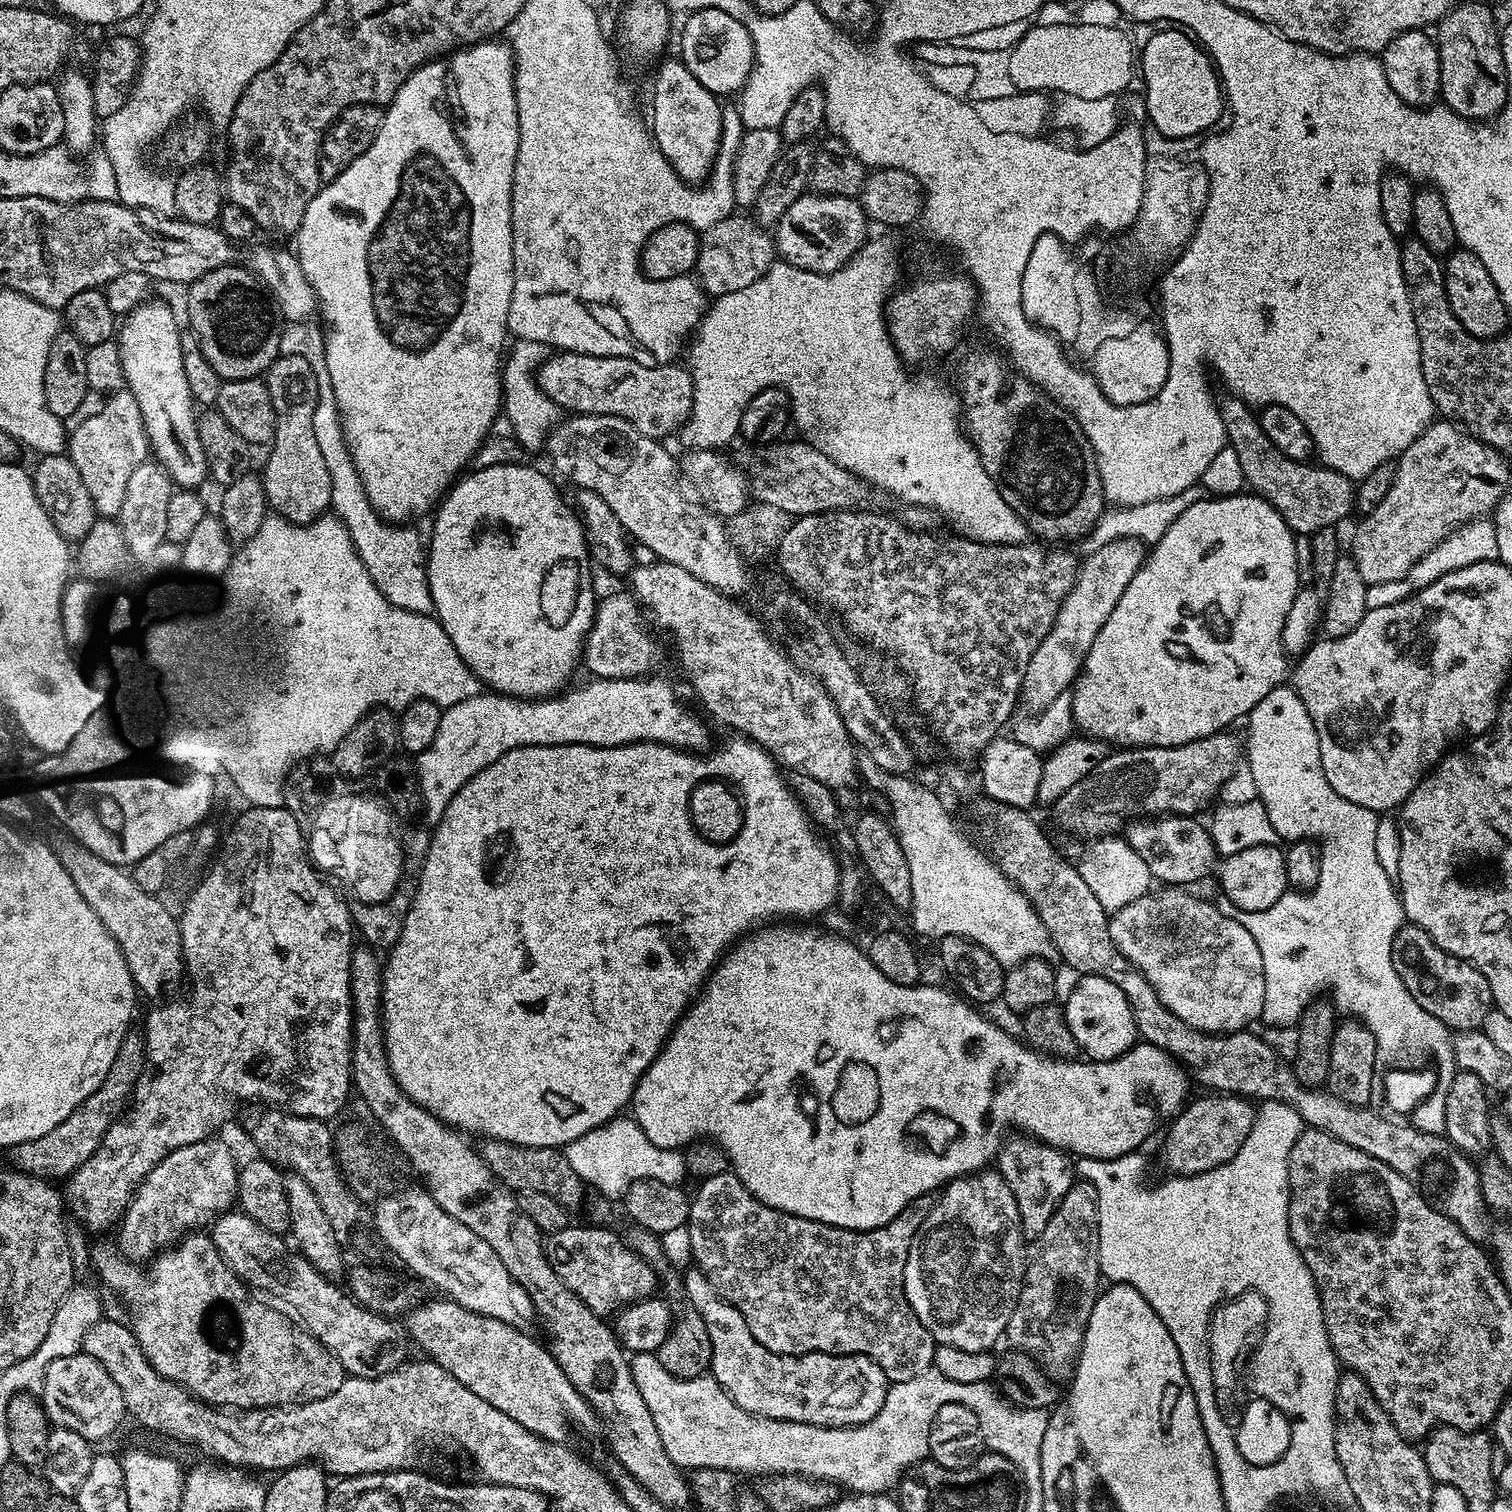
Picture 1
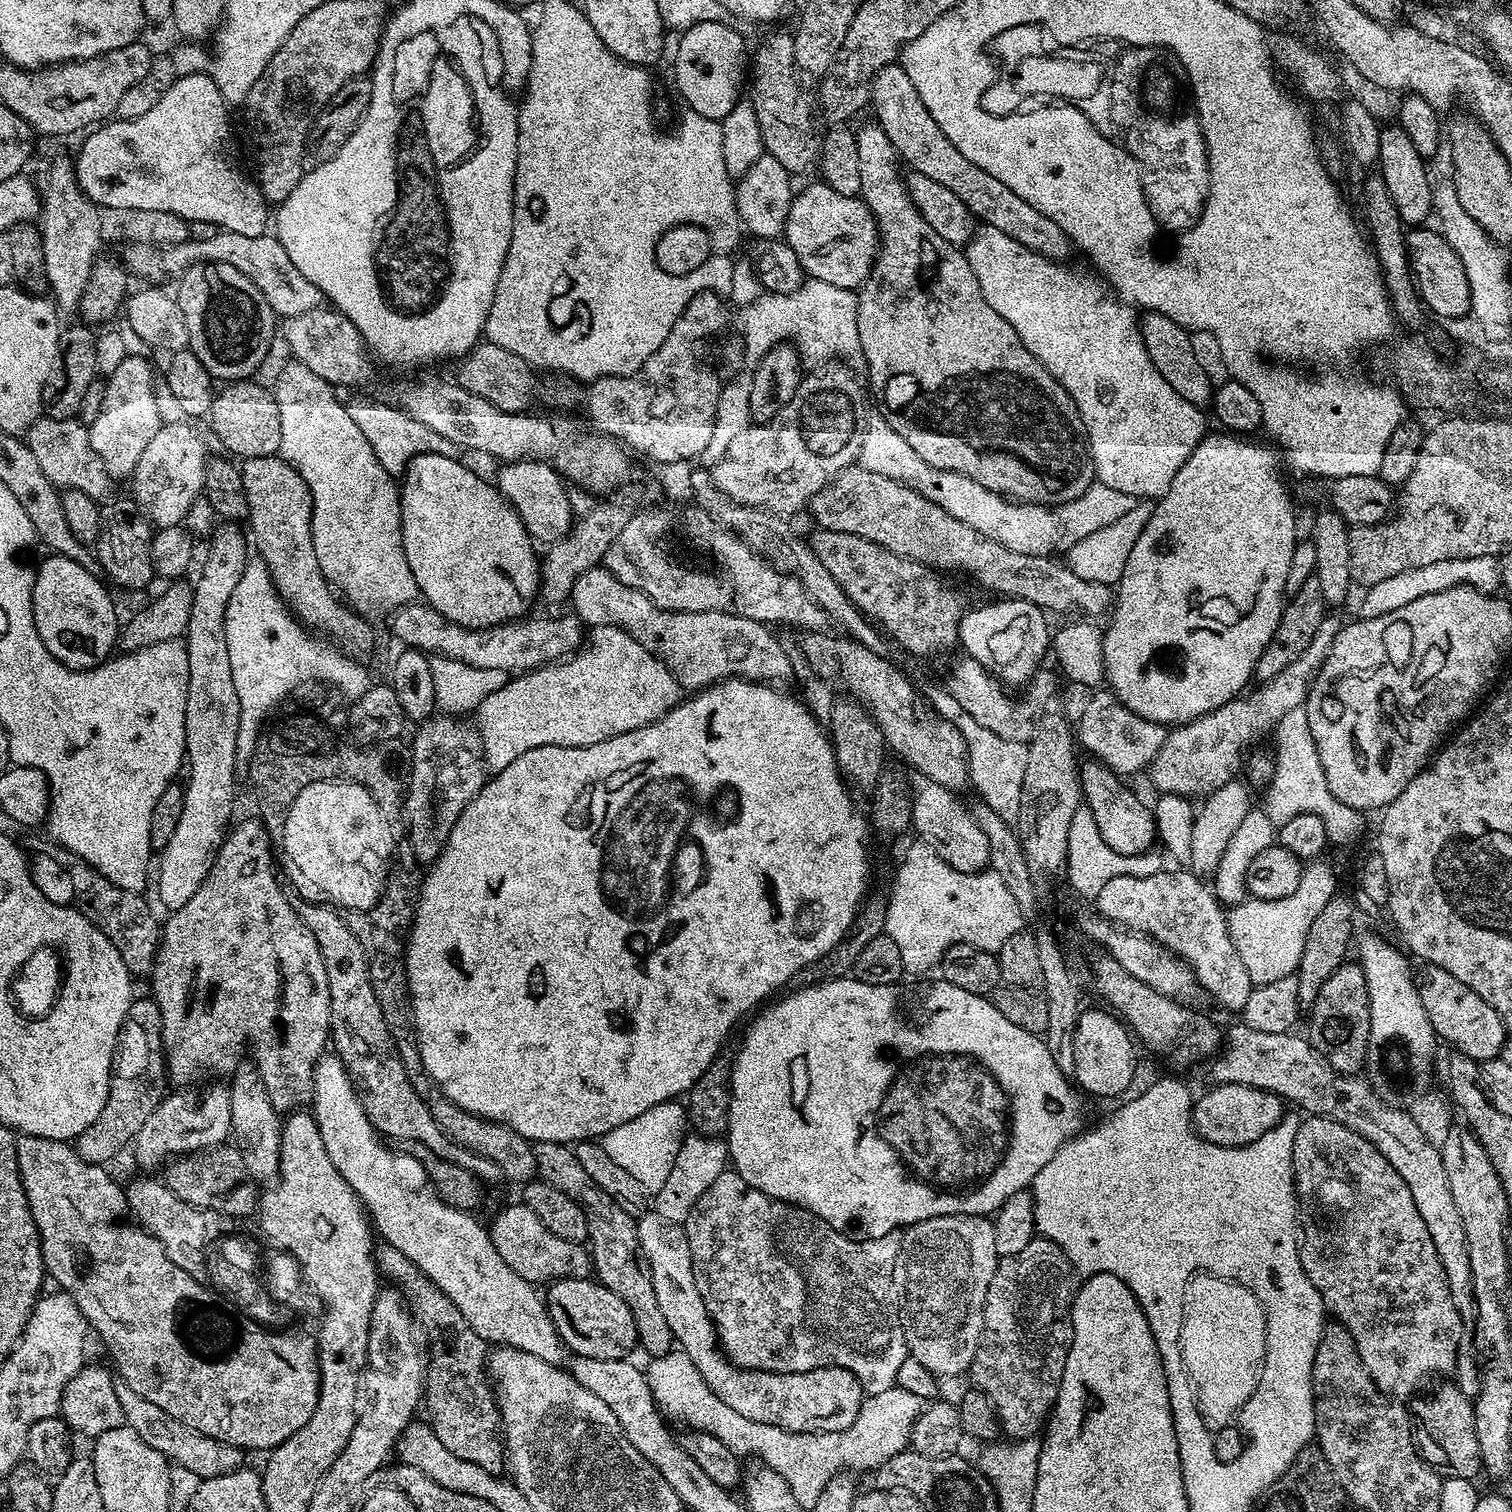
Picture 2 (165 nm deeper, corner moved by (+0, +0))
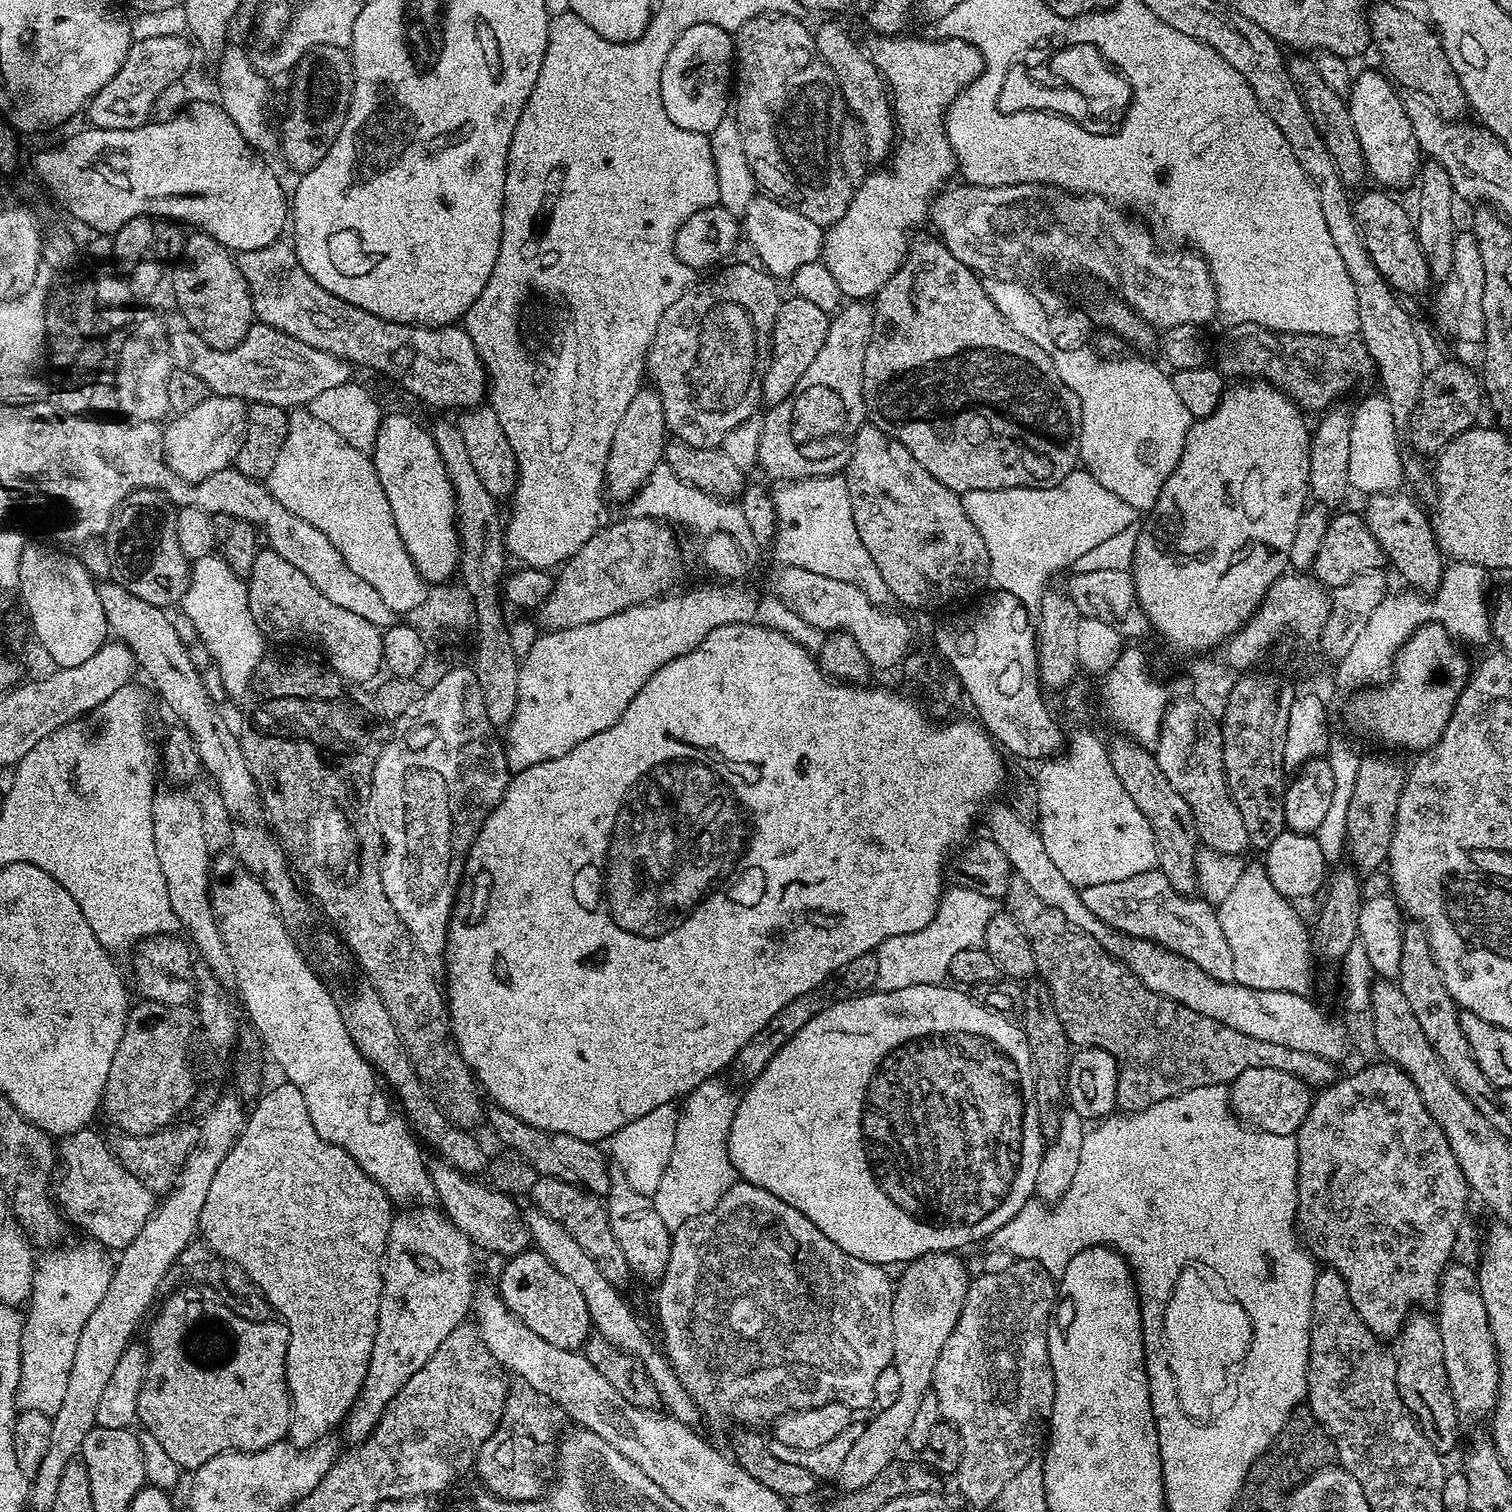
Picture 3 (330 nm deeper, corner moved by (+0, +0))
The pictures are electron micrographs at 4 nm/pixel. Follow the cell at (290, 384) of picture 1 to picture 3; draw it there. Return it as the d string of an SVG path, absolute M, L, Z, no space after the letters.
M262 548L255 556L254 564L251 566L251 574L246 577L248 587L249 610L264 637L271 641L279 638L300 638L308 640L311 647L323 654L321 656L329 668L332 668L345 683L366 682L372 679L383 665L381 638L383 633L375 624L367 622L358 614L345 610L334 604L310 580L302 570L291 566L281 555L272 549Z

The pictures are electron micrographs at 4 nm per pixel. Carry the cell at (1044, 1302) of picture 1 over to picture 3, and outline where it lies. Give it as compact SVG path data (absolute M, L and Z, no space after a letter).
M1016 1260L1010 1270L1002 1270L1002 1274L980 1272L977 1277L969 1283L962 1314L950 1338L946 1338L942 1354L938 1354L930 1392L940 1405L941 1421L953 1426L960 1436L961 1462L954 1481L970 1507L988 1508L999 1501L1010 1478L1037 1459L1038 1449L1046 1440L1054 1406L1048 1322L1056 1307L1058 1284L1034 1260Z

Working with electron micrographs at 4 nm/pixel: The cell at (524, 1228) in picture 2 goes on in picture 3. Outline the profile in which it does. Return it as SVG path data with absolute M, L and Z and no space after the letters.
M436 1158L433 1161L428 1164L428 1177L432 1180L434 1200L437 1200L435 1203L442 1209L444 1215L451 1220L453 1226L462 1234L466 1234L477 1249L483 1250L485 1248L488 1252L497 1252L498 1255L504 1256L503 1258L511 1258L519 1252L529 1251L528 1227L524 1224L521 1209L516 1209L515 1204L517 1203L513 1200L513 1197L507 1196L505 1192L496 1191L487 1183L481 1182L479 1184L476 1181L479 1179L460 1172L457 1168L451 1168L445 1160Z

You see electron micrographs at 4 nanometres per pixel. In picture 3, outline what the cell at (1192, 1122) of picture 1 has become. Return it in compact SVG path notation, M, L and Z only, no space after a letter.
M1242 1070L1238 1078L1234 1078L1230 1085L1230 1099L1232 1101L1232 1115L1241 1124L1255 1128L1258 1132L1295 1136L1302 1126L1306 1114L1312 1109L1314 1092L1309 1085L1302 1083L1294 1074L1286 1074L1286 1070Z

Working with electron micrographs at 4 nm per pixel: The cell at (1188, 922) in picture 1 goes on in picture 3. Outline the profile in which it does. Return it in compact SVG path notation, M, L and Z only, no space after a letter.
M1159 870L1134 874L1134 878L1122 878L1122 882L1102 882L1098 886L1081 888L1079 893L1084 905L1116 931L1150 934L1157 944L1196 963L1214 979L1232 980L1234 958L1230 958L1230 946L1226 934L1222 934L1217 909L1203 898L1174 890Z

